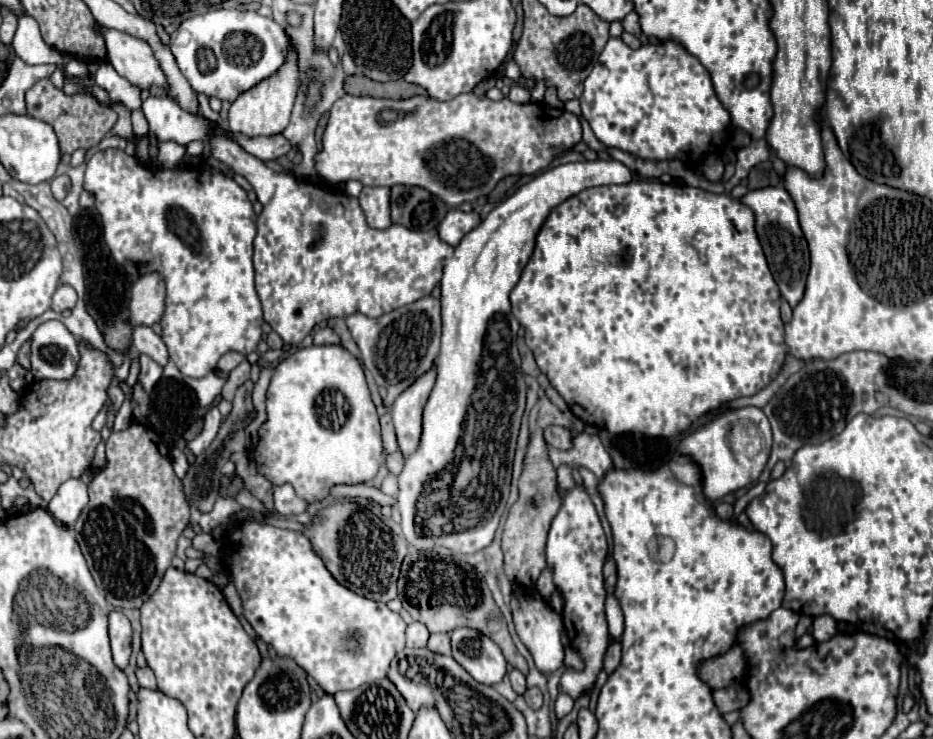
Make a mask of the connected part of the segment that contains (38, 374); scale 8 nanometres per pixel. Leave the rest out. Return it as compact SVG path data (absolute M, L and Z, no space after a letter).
M46 321L32 335L32 365L26 381L66 381L76 375L80 349L78 339L60 321Z

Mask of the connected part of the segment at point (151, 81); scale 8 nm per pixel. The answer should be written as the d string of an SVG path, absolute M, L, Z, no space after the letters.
M106 27L102 29L102 35L106 39L108 61L122 77L126 77L132 85L136 85L142 91L150 87L170 91L168 77L146 41Z

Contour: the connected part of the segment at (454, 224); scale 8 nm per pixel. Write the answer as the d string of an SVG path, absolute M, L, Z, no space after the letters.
M452 209L452 211L444 217L444 221L442 221L442 225L438 227L438 231L440 231L442 241L446 241L448 245L456 247L458 241L460 241L470 229L474 229L478 223L480 223L480 215L478 215L476 211L464 213L464 211L460 211L460 209Z

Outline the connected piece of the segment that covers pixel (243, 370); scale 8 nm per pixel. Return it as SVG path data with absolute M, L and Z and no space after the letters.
M244 361L244 363L240 363L240 365L228 375L228 381L226 381L224 389L222 389L222 397L228 399L228 401L232 401L236 389L238 389L248 377L250 377L250 363Z

